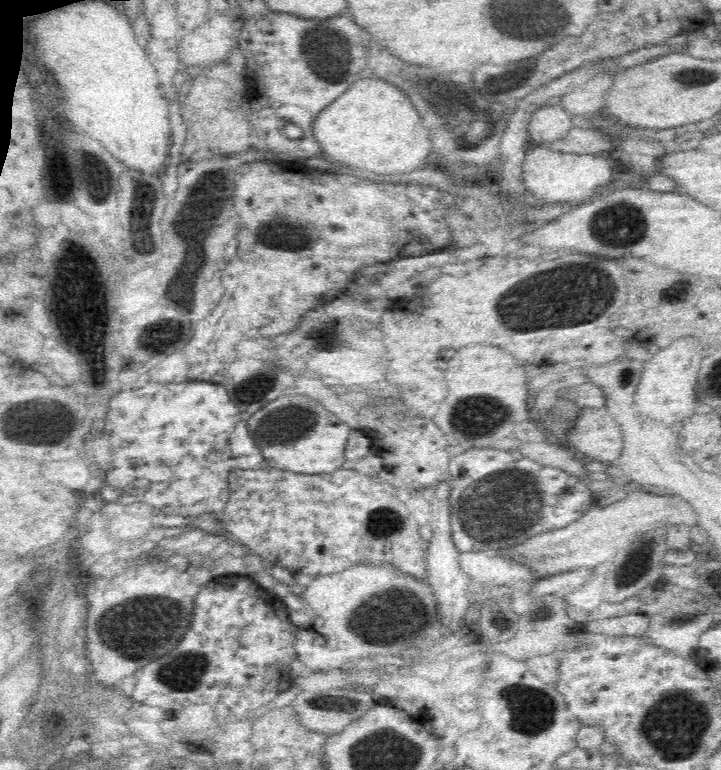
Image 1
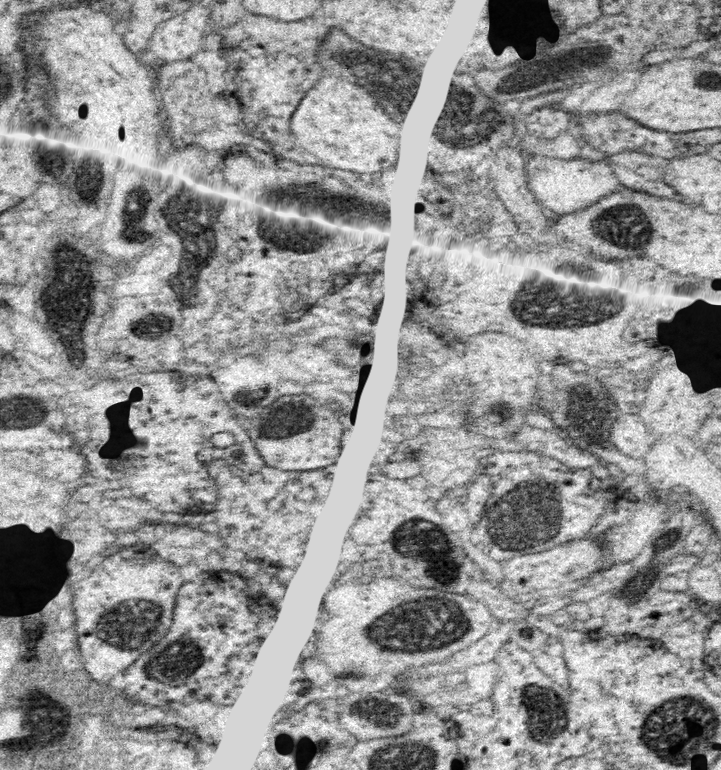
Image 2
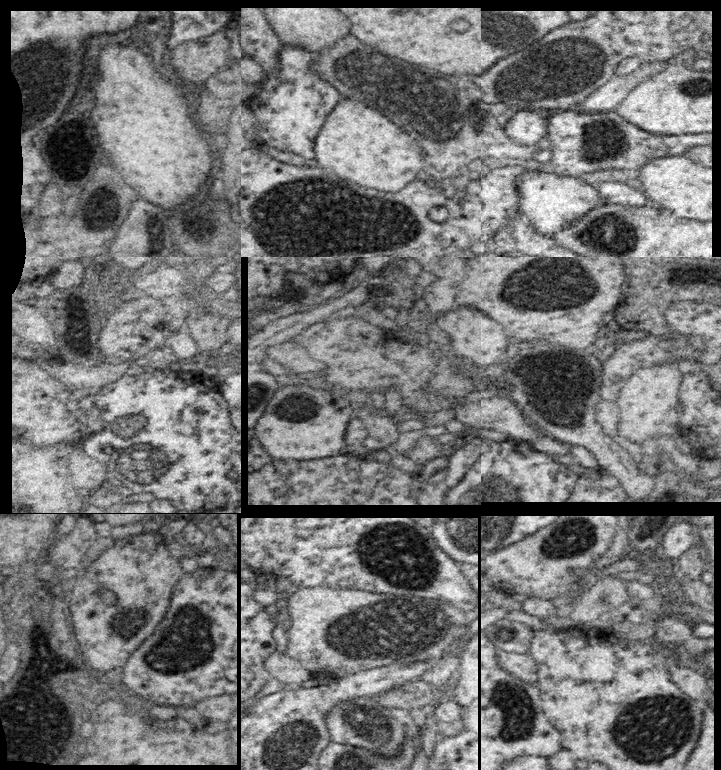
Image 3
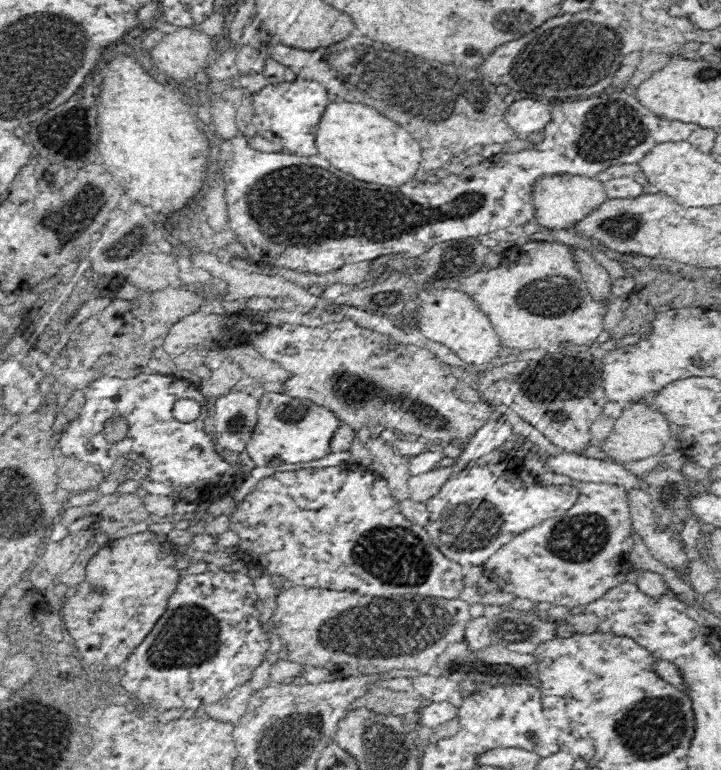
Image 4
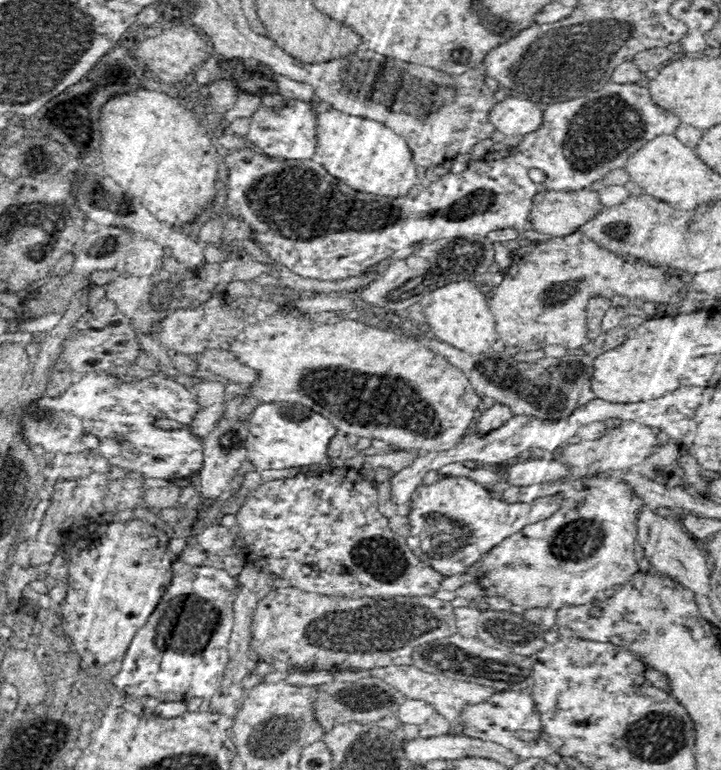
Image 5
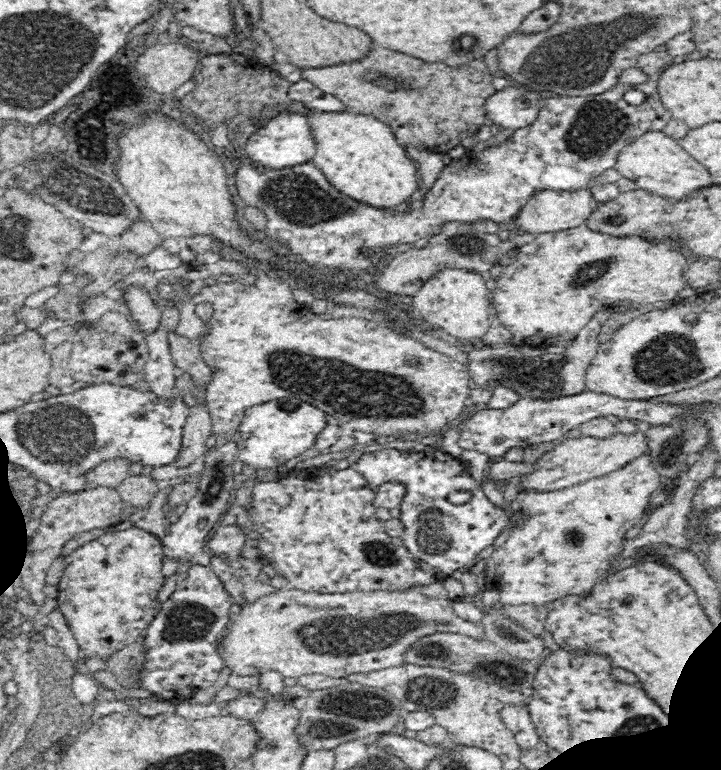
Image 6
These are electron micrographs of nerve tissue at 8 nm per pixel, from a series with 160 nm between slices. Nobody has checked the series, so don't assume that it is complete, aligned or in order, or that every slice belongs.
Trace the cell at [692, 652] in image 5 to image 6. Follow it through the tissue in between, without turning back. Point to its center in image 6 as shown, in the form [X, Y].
[649, 618]

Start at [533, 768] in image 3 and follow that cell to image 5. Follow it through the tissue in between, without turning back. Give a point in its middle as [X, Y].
[422, 750]

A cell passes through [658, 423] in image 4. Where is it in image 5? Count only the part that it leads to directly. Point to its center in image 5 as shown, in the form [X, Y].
[625, 447]

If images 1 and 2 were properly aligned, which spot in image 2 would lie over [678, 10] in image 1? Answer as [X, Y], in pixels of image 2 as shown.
[690, 15]

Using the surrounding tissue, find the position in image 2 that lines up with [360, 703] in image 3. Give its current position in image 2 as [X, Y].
[387, 706]

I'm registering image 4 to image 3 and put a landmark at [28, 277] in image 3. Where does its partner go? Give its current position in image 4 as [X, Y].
[17, 278]

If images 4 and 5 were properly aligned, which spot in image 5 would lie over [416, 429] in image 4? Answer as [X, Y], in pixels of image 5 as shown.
[414, 437]

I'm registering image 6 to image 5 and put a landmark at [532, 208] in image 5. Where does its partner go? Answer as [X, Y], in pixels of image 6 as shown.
[532, 204]

